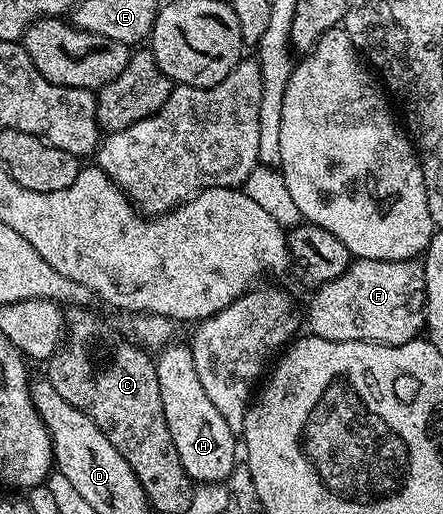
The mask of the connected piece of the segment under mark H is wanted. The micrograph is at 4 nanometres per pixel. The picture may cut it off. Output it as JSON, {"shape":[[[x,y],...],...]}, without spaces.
{"shape":[[[172,341],[158,352],[155,359],[155,368],[157,369],[157,385],[161,385],[161,405],[165,409],[165,421],[169,425],[169,433],[173,437],[173,445],[177,445],[177,457],[181,457],[181,465],[185,465],[185,473],[196,484],[201,483],[223,483],[226,475],[235,467],[235,443],[237,447],[237,435],[229,429],[229,425],[225,425],[225,417],[221,417],[221,413],[217,413],[213,401],[209,401],[209,397],[205,394],[205,388],[201,386],[201,377],[197,377],[197,365],[193,365],[193,353],[190,346],[186,342]]]}

